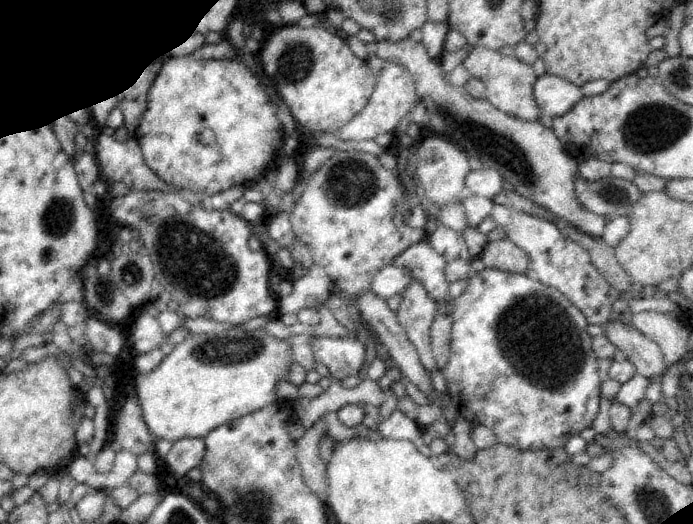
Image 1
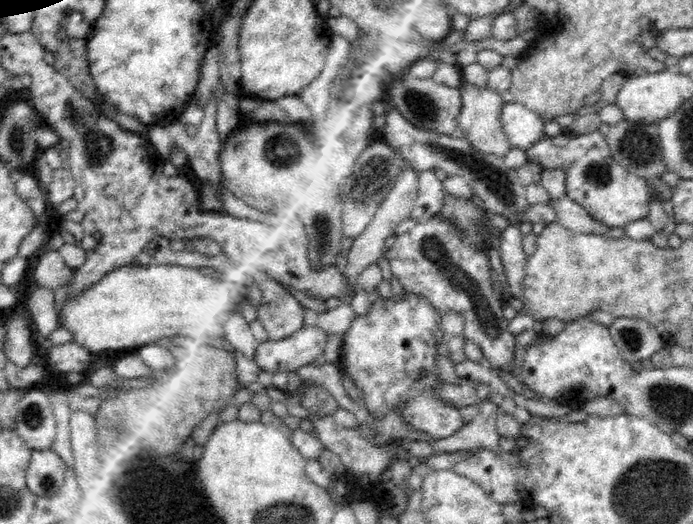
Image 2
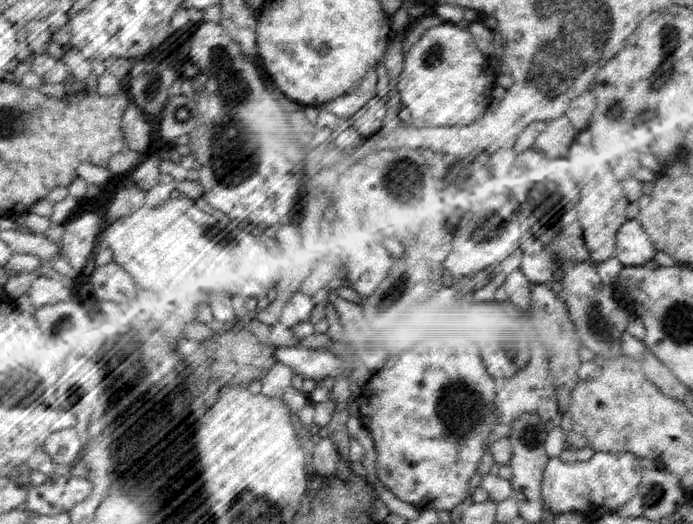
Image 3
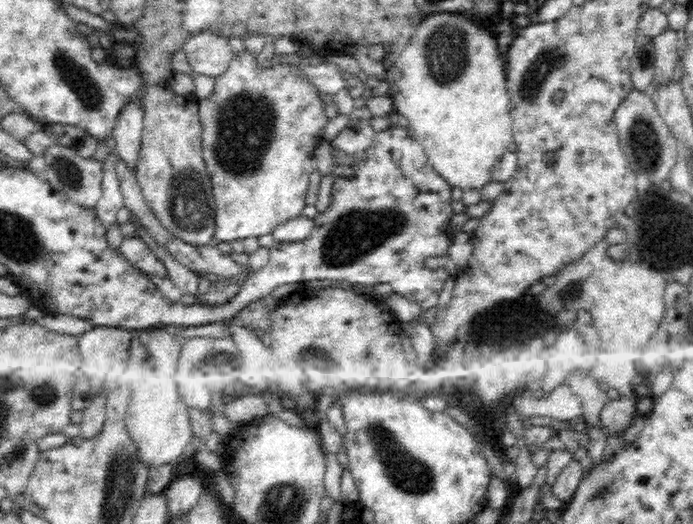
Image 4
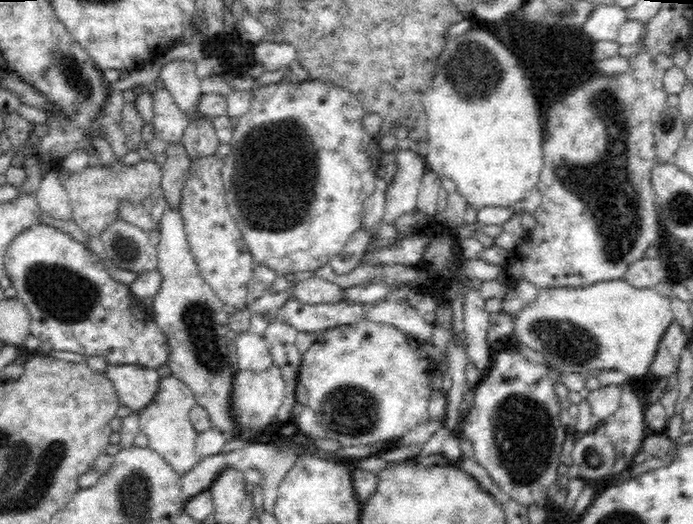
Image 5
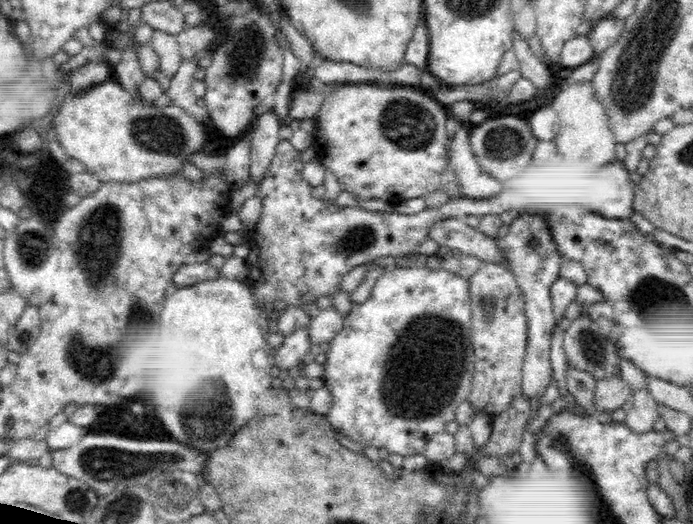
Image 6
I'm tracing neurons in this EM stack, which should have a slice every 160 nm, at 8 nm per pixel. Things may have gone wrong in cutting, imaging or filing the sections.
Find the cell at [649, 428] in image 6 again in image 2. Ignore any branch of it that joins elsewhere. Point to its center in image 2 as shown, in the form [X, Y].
[568, 213]

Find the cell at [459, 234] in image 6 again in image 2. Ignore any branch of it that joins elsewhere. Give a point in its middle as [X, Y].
[119, 185]

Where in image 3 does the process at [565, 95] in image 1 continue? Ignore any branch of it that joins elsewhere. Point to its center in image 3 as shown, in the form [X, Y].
[633, 247]

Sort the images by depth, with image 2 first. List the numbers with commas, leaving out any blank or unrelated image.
2, 3, 1, 5, 6, 4

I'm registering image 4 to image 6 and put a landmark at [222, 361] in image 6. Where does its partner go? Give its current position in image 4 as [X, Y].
[443, 96]

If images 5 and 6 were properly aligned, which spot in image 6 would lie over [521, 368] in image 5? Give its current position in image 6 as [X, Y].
[227, 120]

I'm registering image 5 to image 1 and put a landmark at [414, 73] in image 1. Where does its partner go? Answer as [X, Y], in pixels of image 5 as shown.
[241, 474]

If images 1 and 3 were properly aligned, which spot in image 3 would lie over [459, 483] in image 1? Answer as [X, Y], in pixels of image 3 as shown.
[309, 474]

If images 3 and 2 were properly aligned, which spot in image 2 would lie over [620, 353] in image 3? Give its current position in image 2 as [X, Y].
[552, 230]

